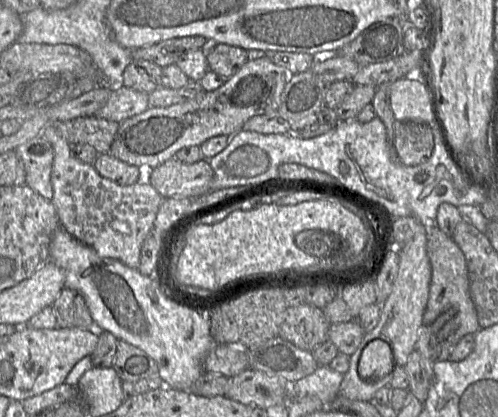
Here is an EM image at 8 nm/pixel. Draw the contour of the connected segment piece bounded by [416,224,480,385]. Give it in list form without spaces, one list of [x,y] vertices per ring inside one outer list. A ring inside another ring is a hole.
[[[433,224],[428,225],[426,250],[431,264],[431,282],[416,350],[422,356],[431,385],[434,379],[434,364],[448,360],[452,349],[460,339],[467,334],[476,333],[480,326],[470,295],[466,259],[461,249],[452,237]]]

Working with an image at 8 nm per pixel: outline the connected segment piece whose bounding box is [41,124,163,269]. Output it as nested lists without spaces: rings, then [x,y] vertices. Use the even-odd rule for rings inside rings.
[[[54,124],[45,126],[41,135],[54,149],[51,172],[54,195],[51,202],[55,206],[60,227],[92,248],[100,257],[116,259],[130,268],[138,269],[141,246],[154,227],[162,196],[151,184],[120,186],[102,177],[92,164],[83,163],[74,156],[72,145]]]

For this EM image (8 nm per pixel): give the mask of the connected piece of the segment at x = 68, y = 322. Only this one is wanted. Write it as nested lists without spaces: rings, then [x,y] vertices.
[[[64,287],[53,303],[53,311],[59,328],[94,328],[86,302],[76,290]]]

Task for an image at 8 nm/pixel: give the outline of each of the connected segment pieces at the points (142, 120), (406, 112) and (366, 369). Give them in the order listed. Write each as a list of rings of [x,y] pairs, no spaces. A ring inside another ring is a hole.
[[[266,56],[252,61],[249,60],[216,90],[203,91],[199,96],[183,103],[167,107],[148,107],[146,111],[119,123],[109,154],[130,165],[139,167],[147,164],[152,168],[156,168],[173,158],[176,152],[184,147],[200,146],[206,140],[215,136],[232,136],[240,131],[244,123],[251,117],[278,110],[281,95],[289,76],[290,74],[285,68],[277,66]]]
[[[413,76],[397,79],[390,85],[390,104],[397,121],[432,124],[429,95],[423,83]]]
[[[375,339],[364,348],[358,363],[359,376],[363,380],[380,381],[393,370],[393,352],[387,342]]]

